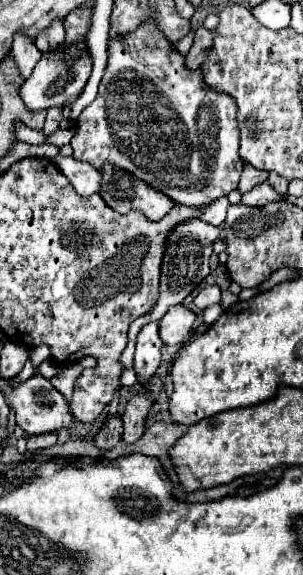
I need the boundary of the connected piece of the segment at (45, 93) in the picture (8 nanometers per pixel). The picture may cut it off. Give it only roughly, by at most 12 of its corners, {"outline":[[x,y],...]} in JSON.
{"outline":[[46,52],[20,98],[30,110],[62,108],[82,94],[92,54],[62,62]]}

